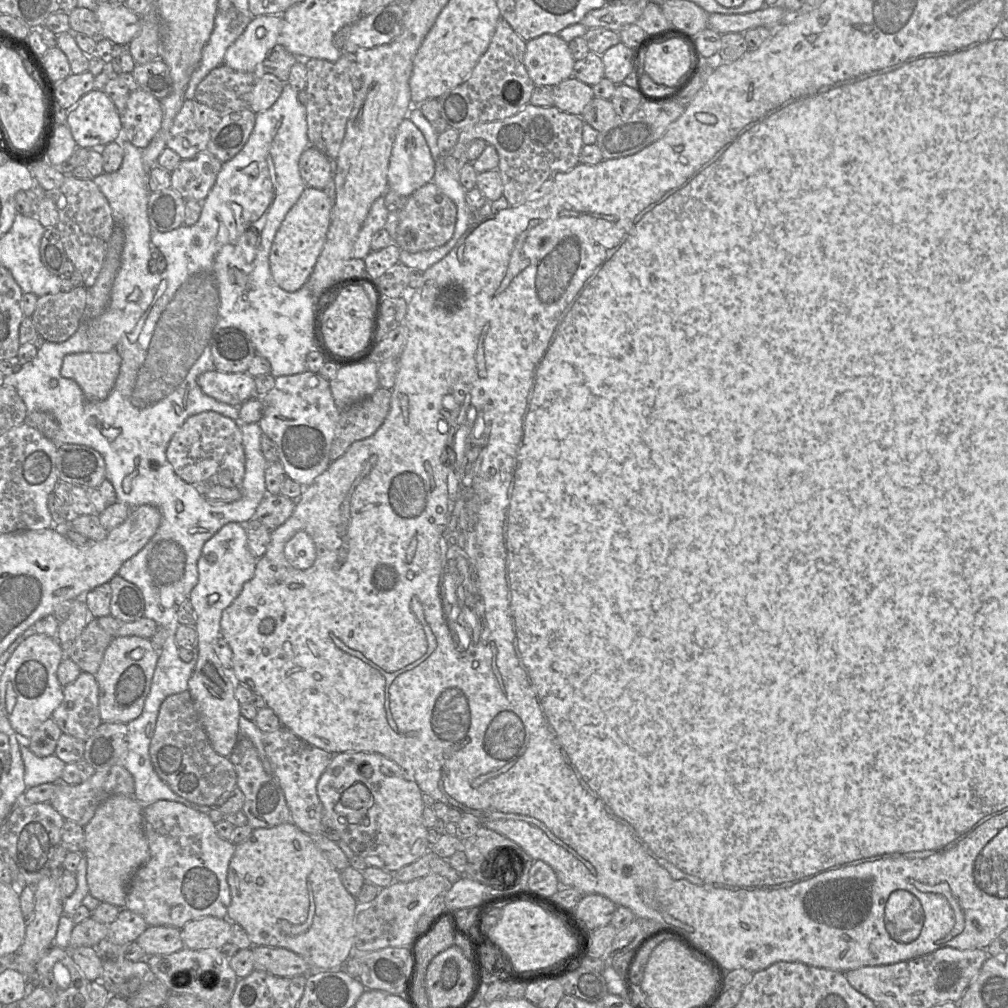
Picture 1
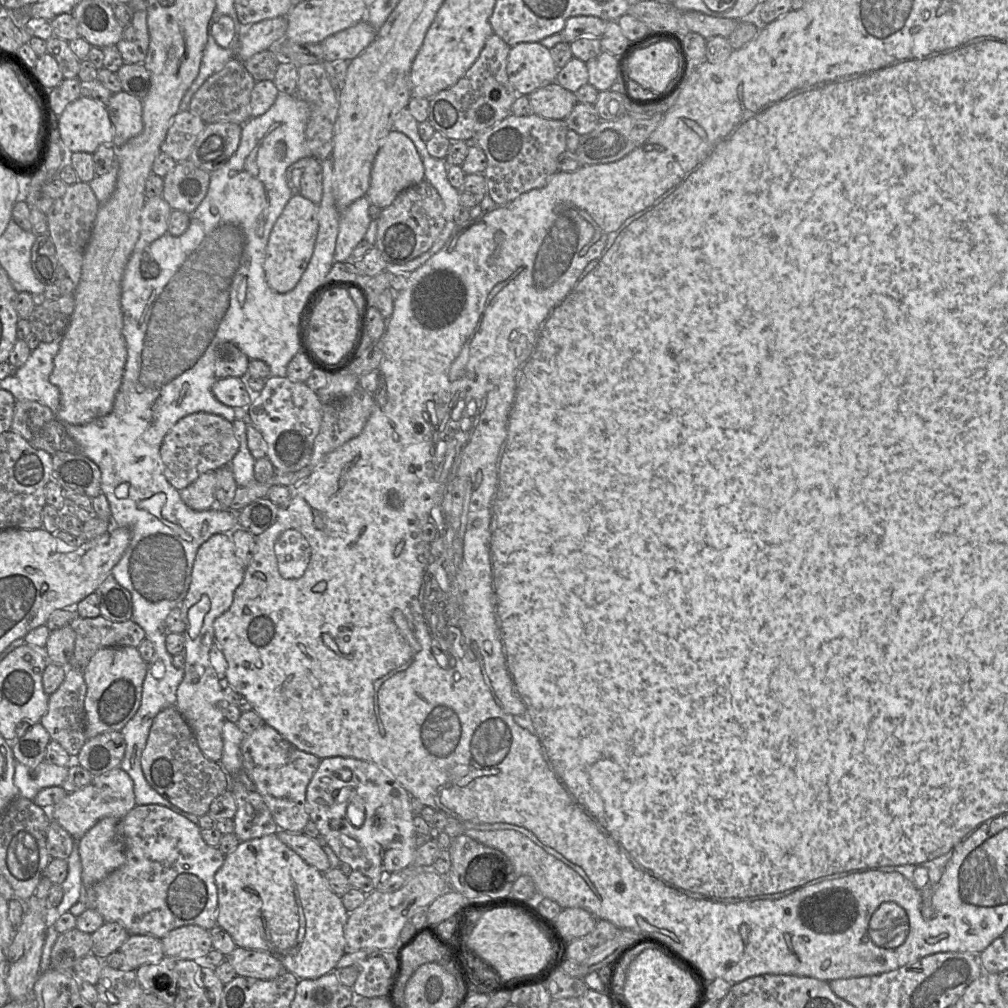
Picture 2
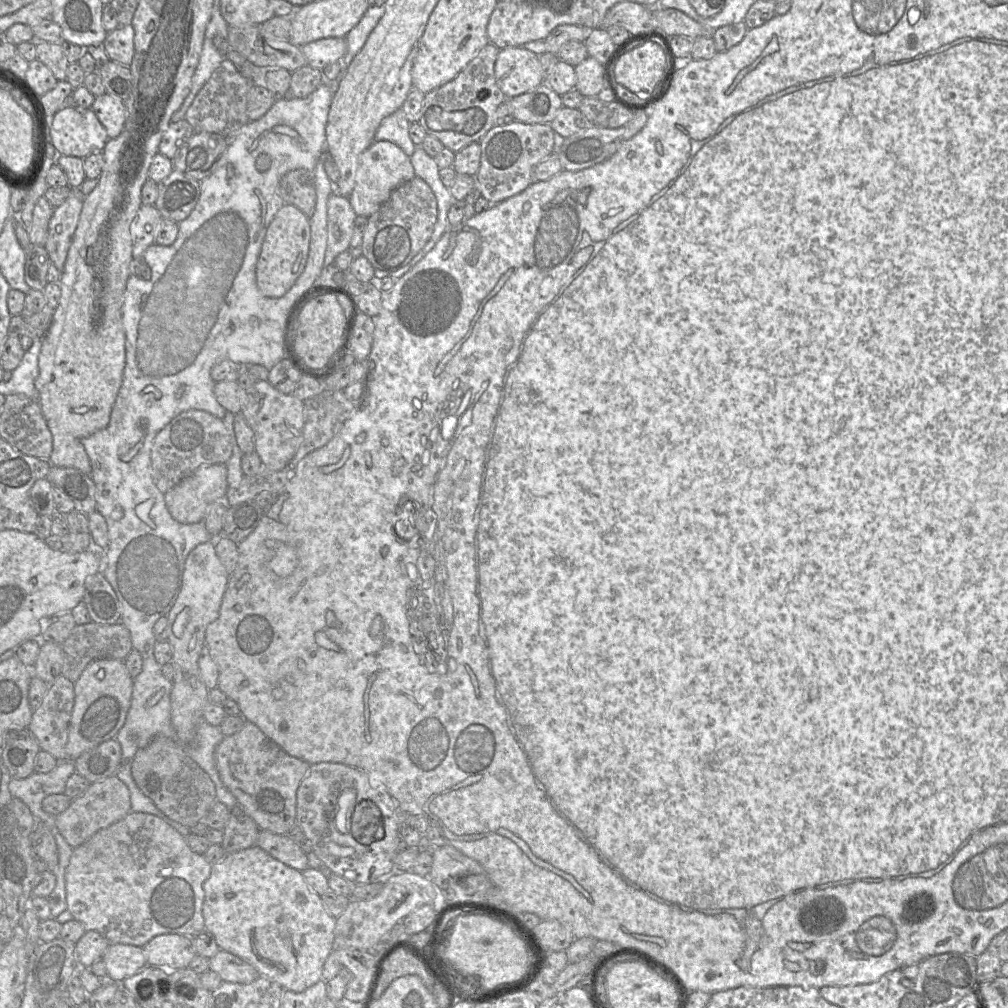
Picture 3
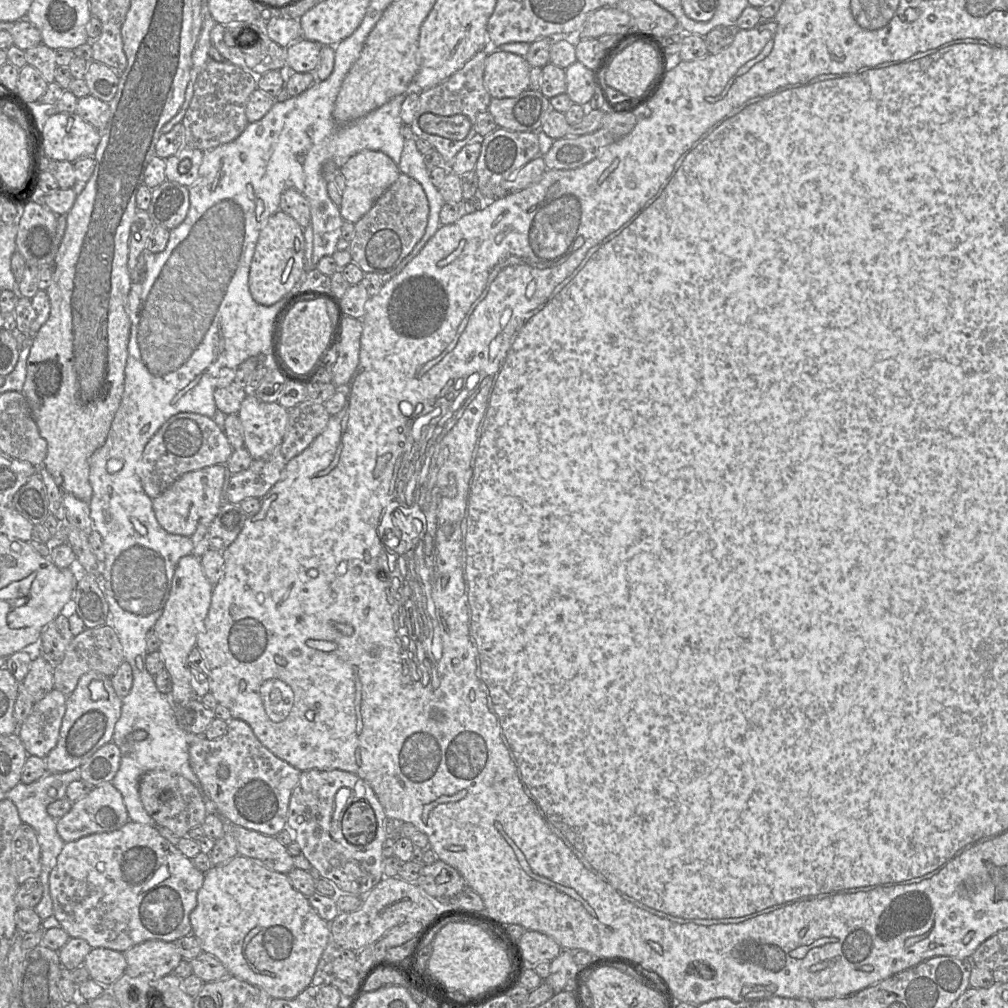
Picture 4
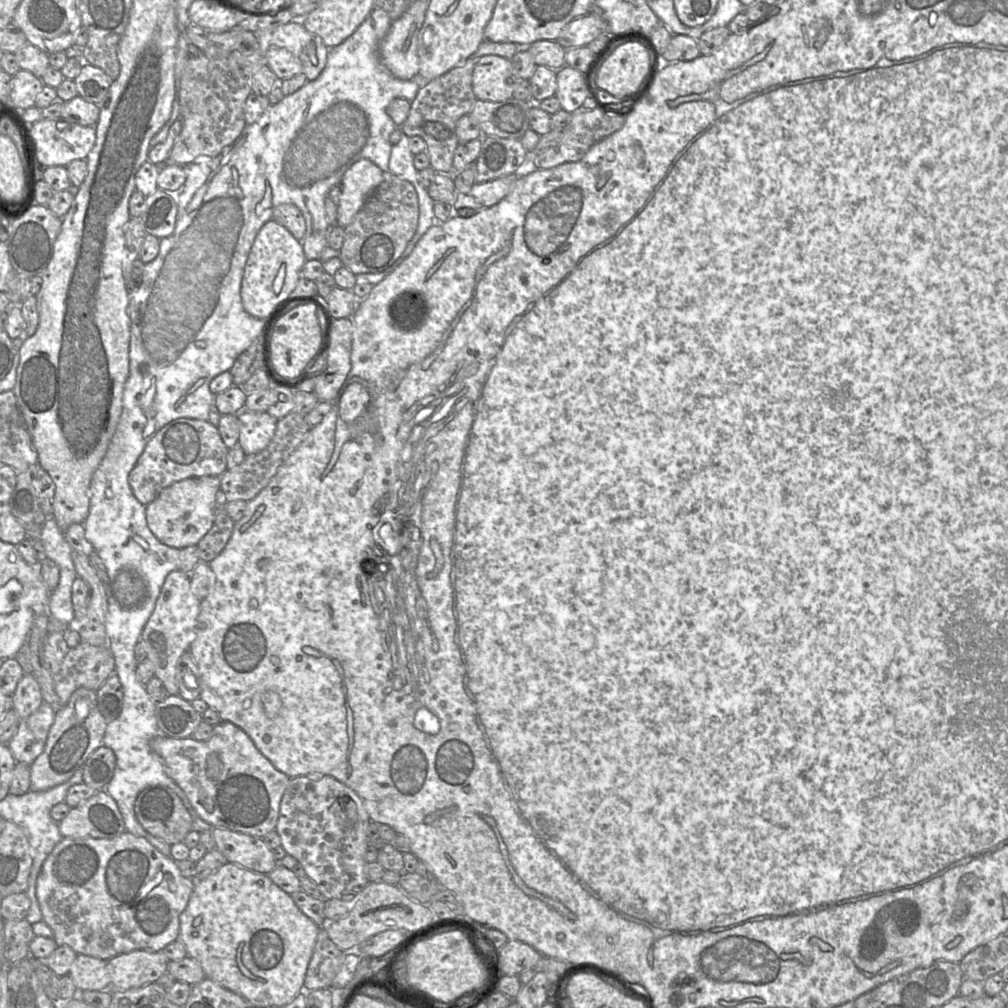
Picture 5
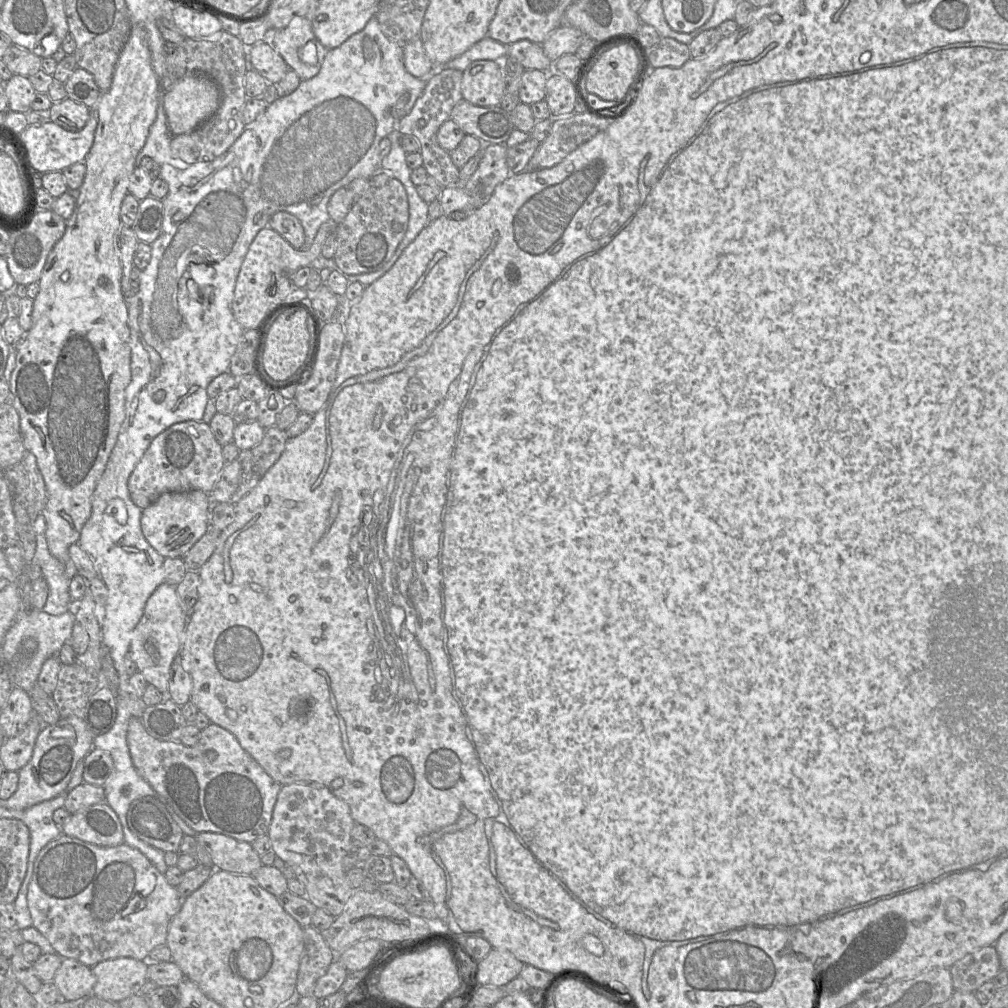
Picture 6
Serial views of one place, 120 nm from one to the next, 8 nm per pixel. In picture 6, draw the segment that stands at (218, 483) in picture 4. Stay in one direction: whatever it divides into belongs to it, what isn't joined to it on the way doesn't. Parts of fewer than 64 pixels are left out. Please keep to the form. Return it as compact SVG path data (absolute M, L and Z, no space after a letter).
M201 490L164 493L142 510L142 533L148 543L164 558L183 558L206 532L209 507L213 511L211 496Z

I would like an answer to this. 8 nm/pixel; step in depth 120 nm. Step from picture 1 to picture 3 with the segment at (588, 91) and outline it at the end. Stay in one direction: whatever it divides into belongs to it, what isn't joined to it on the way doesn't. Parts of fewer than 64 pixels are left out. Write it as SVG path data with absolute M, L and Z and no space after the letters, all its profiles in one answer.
M544 82L537 88L506 101L514 121L527 124L550 124L563 107L561 96Z

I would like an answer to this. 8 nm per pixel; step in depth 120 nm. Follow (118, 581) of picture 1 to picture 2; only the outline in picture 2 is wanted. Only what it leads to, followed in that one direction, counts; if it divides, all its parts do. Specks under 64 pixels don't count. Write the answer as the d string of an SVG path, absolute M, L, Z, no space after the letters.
M112 575L107 576L95 592L100 598L100 616L113 622L131 620L131 595Z

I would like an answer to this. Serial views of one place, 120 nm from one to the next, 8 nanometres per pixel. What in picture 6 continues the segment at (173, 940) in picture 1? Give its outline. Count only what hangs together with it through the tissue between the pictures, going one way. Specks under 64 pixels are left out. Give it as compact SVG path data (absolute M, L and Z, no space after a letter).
M65 958L56 971L53 982L62 1000L82 1002L92 995L96 977L90 967L75 959Z

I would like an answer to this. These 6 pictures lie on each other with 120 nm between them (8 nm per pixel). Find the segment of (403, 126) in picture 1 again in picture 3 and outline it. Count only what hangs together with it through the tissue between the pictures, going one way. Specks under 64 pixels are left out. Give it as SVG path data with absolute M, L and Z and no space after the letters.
M374 141L360 156L355 186L348 200L357 216L369 217L382 206L394 189L414 177L410 157L402 149L389 141Z

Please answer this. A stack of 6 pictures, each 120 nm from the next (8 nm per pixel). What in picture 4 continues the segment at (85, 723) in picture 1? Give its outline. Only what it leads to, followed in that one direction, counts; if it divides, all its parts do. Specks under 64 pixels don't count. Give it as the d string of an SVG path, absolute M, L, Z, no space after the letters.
M54 688L34 703L30 714L17 731L29 756L45 758L56 746L66 701L67 697Z

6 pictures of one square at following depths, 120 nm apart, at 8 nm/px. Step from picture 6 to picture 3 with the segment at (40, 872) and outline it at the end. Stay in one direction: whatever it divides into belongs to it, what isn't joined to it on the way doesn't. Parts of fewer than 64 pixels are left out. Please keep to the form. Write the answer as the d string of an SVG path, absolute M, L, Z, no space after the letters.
M130 811L120 821L98 831L80 846L73 848L69 864L65 871L67 910L73 918L81 922L86 931L97 931L102 934L110 944L129 944L143 947L151 939L161 934L181 934L192 936L205 930L202 913L205 899L203 885L211 874L212 865L203 855L193 852L186 841L176 829L164 819L153 814Z

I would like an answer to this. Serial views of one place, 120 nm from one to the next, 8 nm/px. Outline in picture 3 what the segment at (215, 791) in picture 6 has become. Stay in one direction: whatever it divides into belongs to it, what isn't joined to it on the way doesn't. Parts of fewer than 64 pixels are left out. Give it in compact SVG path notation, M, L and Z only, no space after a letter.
M246 721L241 730L235 734L223 738L215 748L214 761L223 785L261 830L286 834L293 825L297 825L297 791L310 768L310 763L286 753L254 723L249 721Z

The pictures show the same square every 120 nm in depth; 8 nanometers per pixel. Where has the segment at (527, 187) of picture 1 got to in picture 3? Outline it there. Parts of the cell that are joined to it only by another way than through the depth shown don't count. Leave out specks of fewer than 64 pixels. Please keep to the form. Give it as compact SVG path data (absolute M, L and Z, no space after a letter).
M519 121L493 126L479 141L481 147L480 167L475 175L481 196L492 204L498 204L521 193L534 182L533 170L537 164L555 151L555 132L547 123L527 124Z

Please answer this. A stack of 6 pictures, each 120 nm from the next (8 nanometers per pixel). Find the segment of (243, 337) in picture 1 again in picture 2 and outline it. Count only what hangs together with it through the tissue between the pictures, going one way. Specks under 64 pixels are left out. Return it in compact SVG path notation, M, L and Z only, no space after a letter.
M222 342L215 350L214 374L217 379L242 377L248 373L250 359L232 342Z

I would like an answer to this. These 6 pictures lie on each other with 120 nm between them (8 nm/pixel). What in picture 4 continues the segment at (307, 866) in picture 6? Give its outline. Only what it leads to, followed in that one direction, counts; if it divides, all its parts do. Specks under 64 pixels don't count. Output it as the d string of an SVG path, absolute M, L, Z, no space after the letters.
M341 769L301 771L293 789L287 828L295 835L302 854L323 878L332 881L340 893L367 895L383 878L383 846L387 838L387 815L372 786L357 774Z

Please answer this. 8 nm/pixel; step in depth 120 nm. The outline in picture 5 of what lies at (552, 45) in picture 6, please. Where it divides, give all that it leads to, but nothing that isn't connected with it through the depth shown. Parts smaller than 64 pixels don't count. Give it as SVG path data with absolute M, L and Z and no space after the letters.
M588 13L568 23L556 41L565 49L578 48L604 33L609 33L607 23L599 15Z

